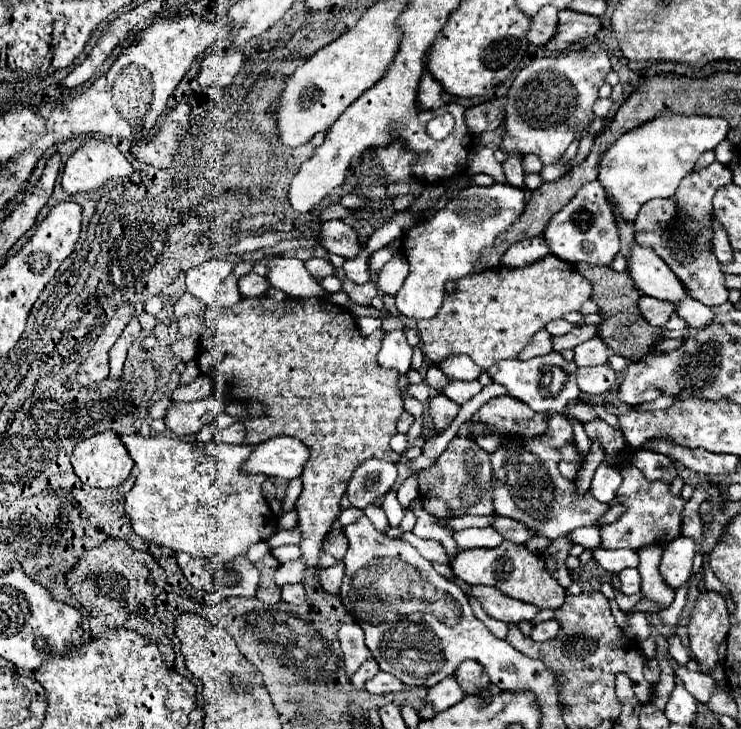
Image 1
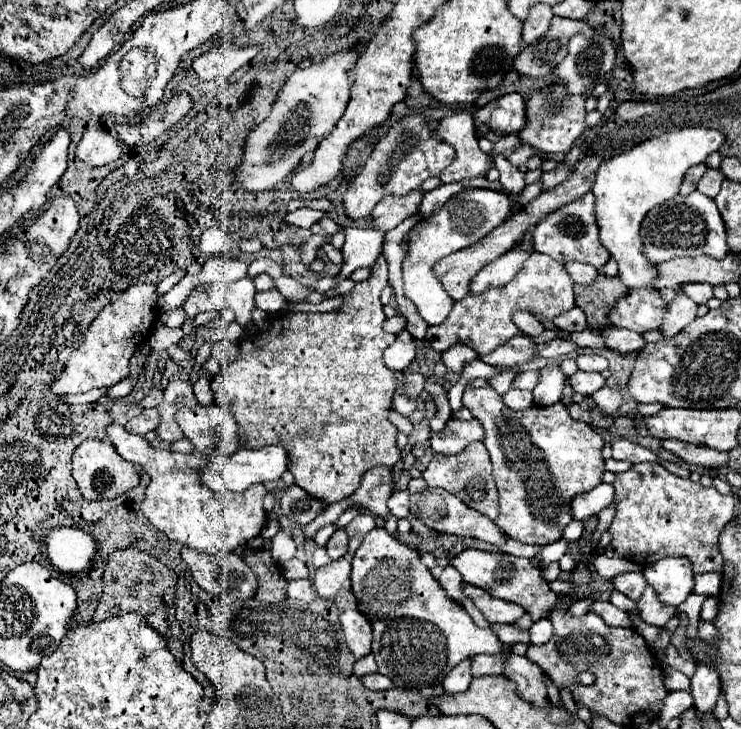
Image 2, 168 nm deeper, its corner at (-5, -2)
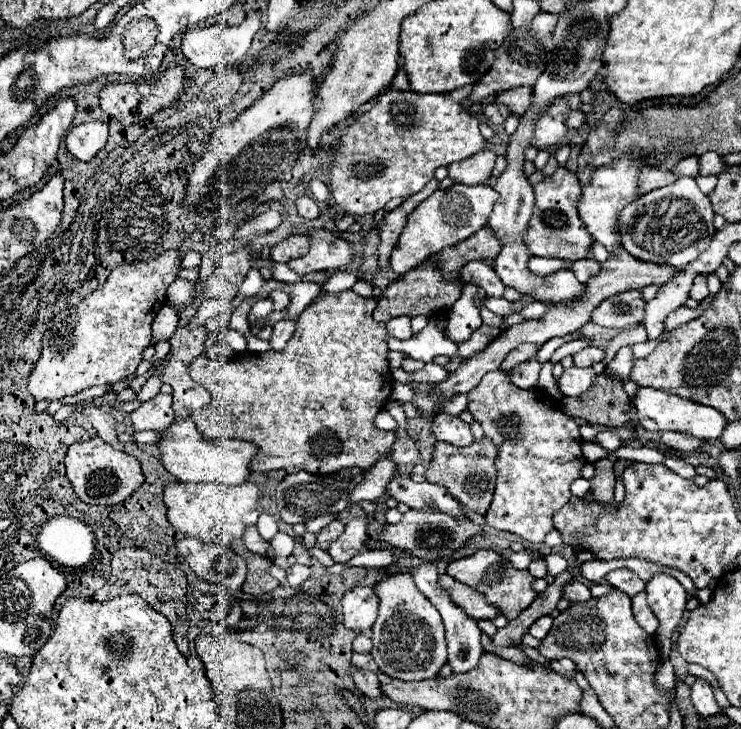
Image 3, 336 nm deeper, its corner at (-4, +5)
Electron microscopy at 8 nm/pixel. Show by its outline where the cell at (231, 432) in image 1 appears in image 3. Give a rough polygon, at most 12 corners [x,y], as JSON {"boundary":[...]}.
{"boundary":[[178,326],[170,354],[152,370],[172,386],[176,416],[210,404],[190,362],[204,352],[204,326]]}

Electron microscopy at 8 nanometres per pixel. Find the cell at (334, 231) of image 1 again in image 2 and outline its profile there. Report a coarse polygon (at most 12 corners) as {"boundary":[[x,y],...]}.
{"boundary":[[323,219],[311,231],[335,235],[341,231],[333,219]]}

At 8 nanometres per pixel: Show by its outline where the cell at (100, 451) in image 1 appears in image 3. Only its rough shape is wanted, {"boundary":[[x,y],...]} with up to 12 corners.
{"boundary":[[98,436],[64,464],[86,504],[124,502],[144,484],[138,460]]}

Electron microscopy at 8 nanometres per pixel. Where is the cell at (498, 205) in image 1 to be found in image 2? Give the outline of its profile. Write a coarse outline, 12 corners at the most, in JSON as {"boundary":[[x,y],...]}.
{"boundary":[[465,189],[409,231],[405,297],[429,325],[453,309],[435,263],[511,213],[509,193]]}

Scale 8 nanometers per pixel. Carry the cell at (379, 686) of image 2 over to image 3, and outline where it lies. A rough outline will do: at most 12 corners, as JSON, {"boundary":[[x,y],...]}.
{"boundary":[[352,654],[352,664],[378,672],[370,654]]}

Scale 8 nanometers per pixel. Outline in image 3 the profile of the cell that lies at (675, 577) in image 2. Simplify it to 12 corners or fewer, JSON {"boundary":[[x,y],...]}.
{"boundary":[[656,574],[648,606],[658,618],[660,656],[668,658],[672,634],[686,610],[684,586]]}

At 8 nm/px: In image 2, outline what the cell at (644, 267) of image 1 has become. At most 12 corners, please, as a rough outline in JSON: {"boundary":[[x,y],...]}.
{"boundary":[[685,127],[599,165],[599,237],[631,287],[655,289],[643,217],[719,151]]}

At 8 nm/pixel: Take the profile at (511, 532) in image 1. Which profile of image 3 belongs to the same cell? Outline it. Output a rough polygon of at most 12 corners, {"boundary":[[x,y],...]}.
{"boundary":[[400,474],[386,492],[414,510],[466,514],[440,484]]}

